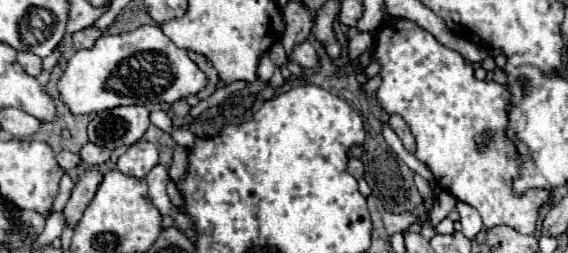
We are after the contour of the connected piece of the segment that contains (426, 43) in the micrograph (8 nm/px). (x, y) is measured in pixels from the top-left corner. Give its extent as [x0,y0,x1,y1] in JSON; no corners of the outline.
[373,18,551,234]

